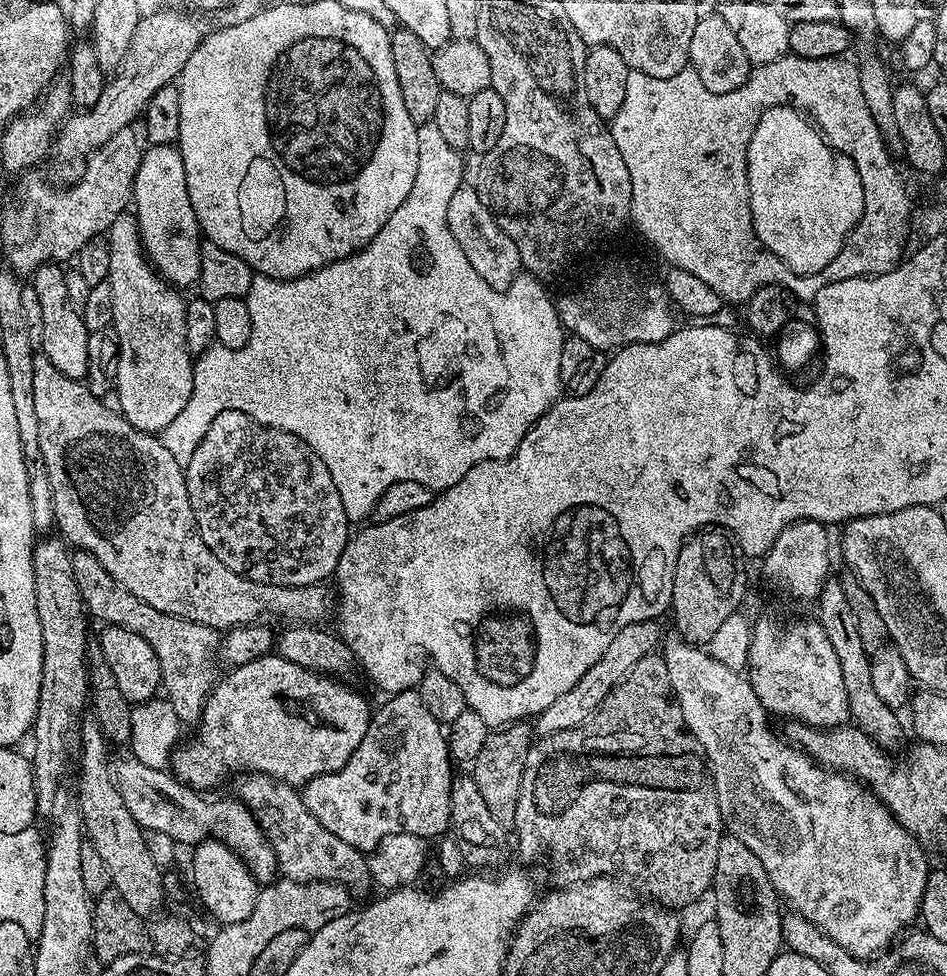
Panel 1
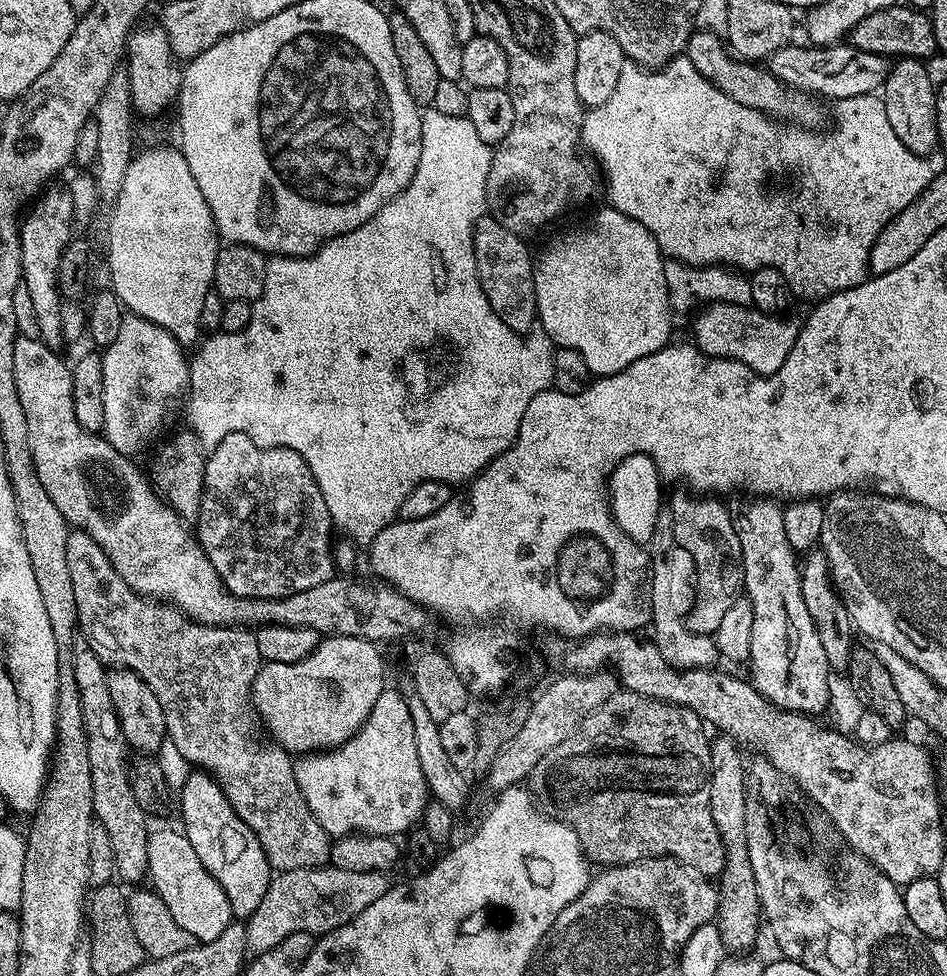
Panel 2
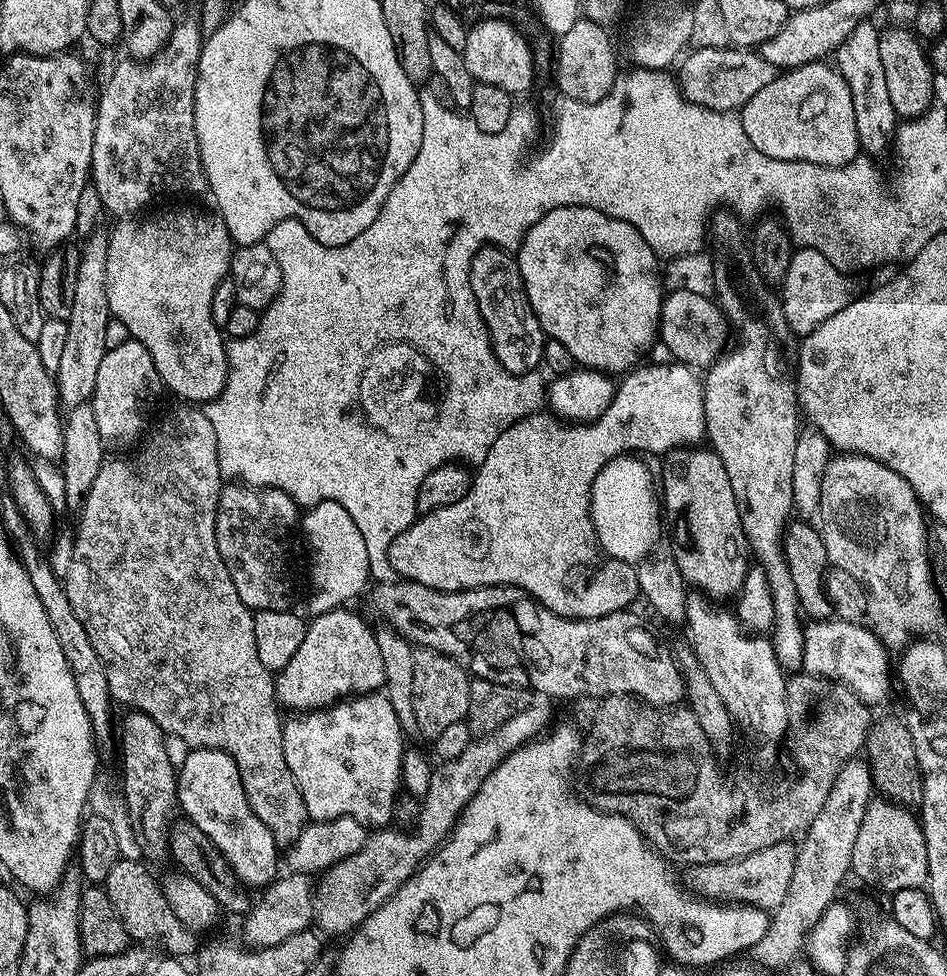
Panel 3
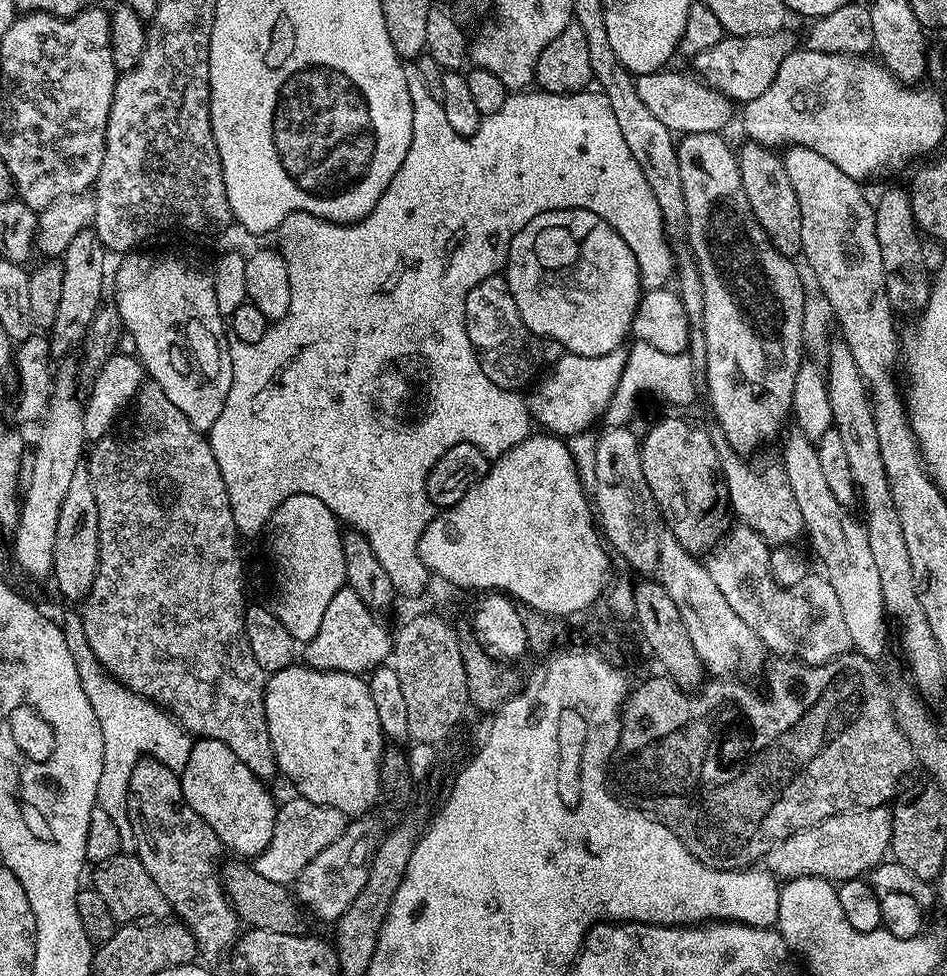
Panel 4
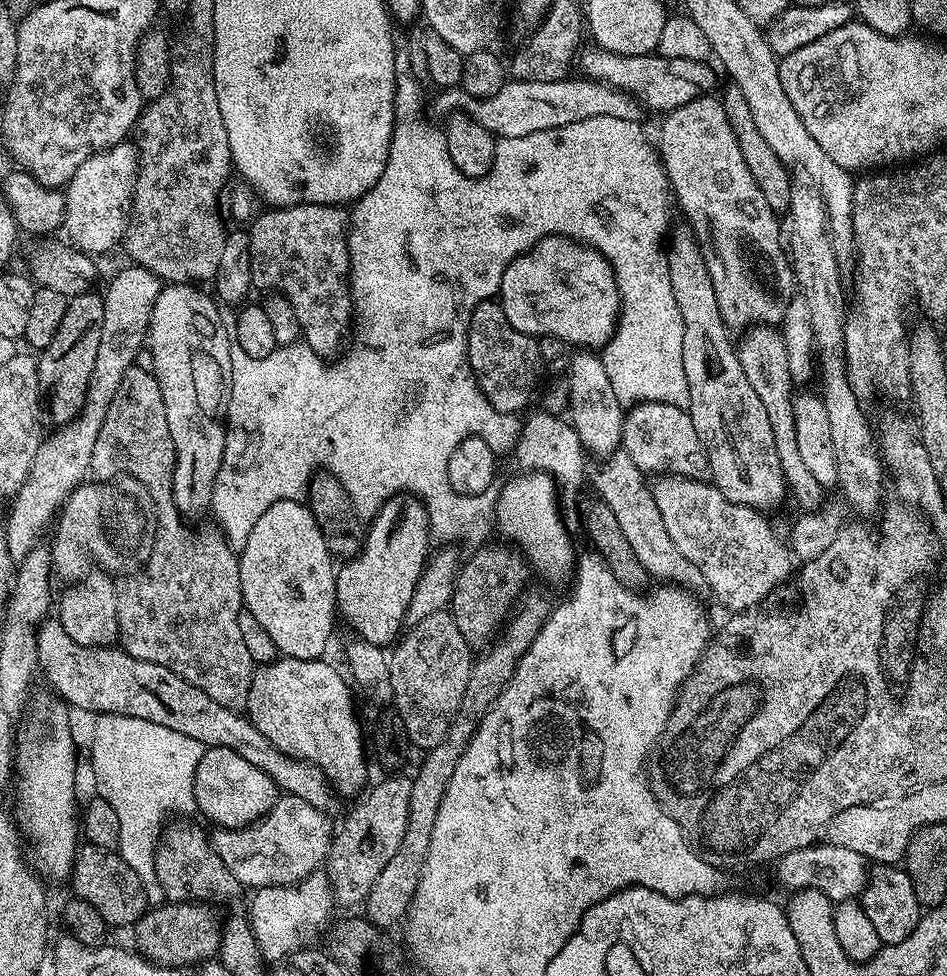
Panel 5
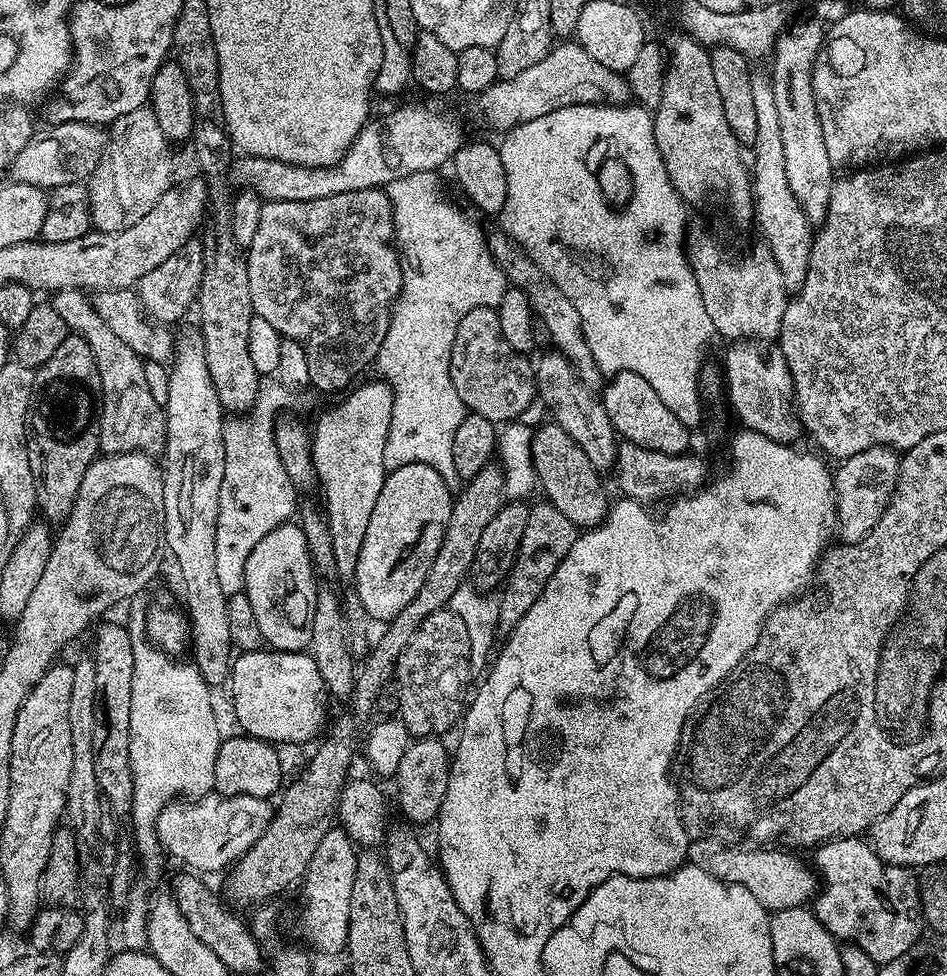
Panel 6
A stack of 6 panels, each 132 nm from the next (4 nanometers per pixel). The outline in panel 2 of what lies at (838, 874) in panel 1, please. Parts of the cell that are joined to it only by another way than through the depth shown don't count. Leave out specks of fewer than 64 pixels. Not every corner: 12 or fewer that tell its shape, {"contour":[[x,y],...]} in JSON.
{"contour":[[650,544],[651,643],[678,669],[712,668],[712,636],[688,628],[696,567]]}

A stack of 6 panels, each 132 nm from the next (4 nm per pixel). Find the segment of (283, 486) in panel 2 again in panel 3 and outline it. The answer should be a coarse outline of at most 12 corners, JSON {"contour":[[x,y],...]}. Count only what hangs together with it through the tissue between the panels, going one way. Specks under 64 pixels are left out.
{"contour":[[221,487],[218,554],[247,608],[283,609],[298,505]]}

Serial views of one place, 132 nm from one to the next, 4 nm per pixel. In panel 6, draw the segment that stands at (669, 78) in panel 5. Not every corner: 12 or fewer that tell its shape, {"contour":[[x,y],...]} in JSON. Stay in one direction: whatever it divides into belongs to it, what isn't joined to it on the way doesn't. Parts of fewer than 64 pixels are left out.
{"contour":[[579,42],[479,93],[511,130],[575,104],[627,105],[625,73]]}

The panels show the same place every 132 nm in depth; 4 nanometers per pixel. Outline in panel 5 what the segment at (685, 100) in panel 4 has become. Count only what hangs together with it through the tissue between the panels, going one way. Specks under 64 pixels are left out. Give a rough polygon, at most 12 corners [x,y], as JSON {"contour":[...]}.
{"contour":[[587,78],[509,79],[490,98],[439,93],[499,138],[605,116],[641,119],[621,88]]}

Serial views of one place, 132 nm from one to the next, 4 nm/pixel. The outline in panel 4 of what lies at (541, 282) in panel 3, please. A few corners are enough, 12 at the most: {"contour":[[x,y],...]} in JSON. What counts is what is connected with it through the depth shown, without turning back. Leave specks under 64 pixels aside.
{"contour":[[598,214],[530,218],[508,247],[522,322],[567,353],[623,345],[634,250]]}

